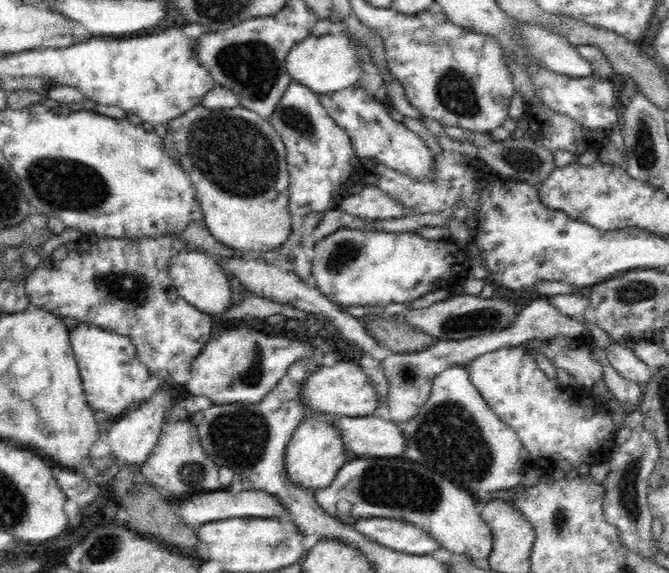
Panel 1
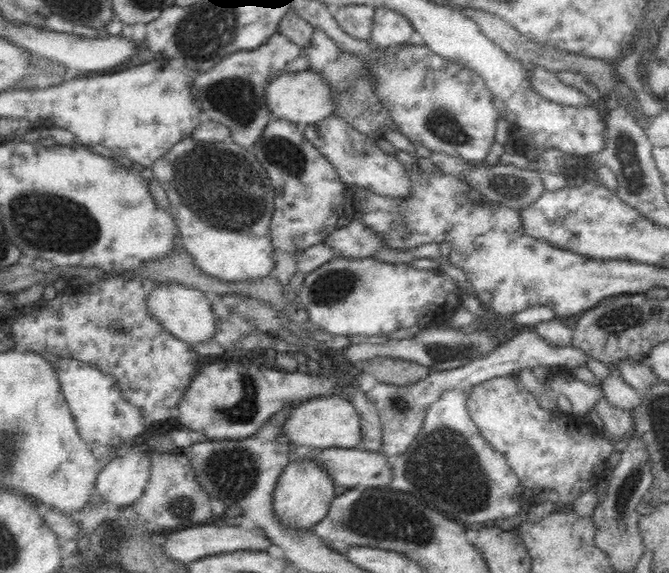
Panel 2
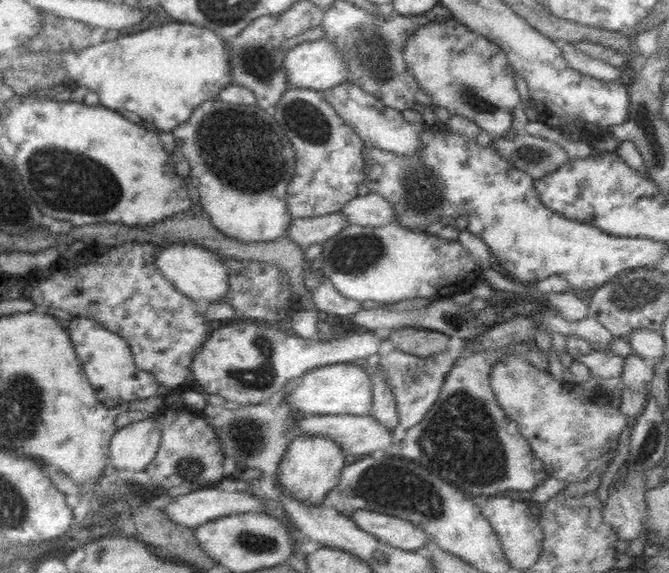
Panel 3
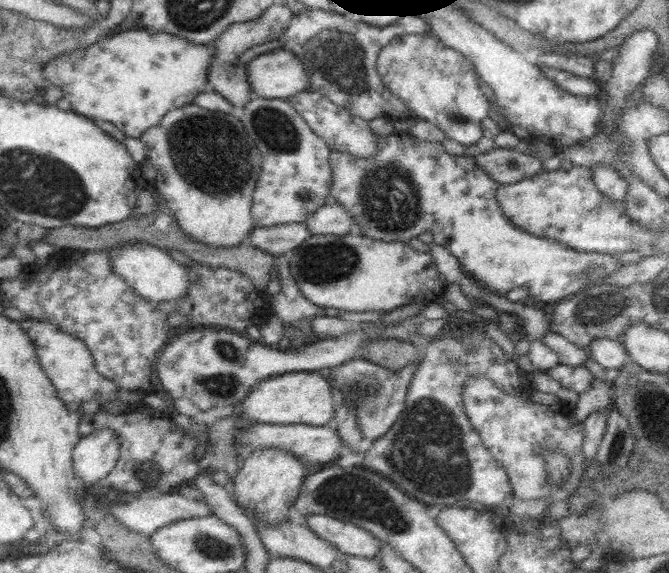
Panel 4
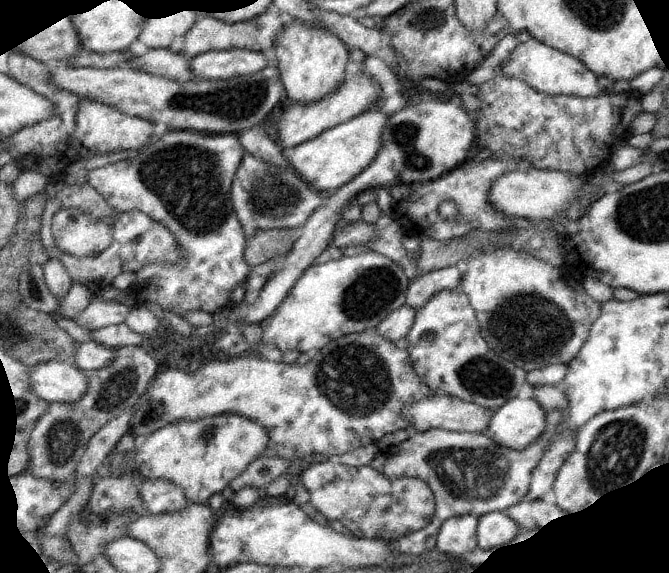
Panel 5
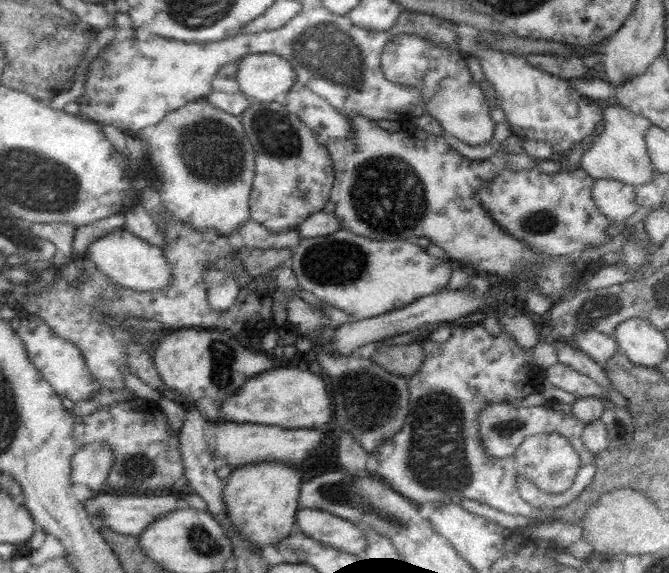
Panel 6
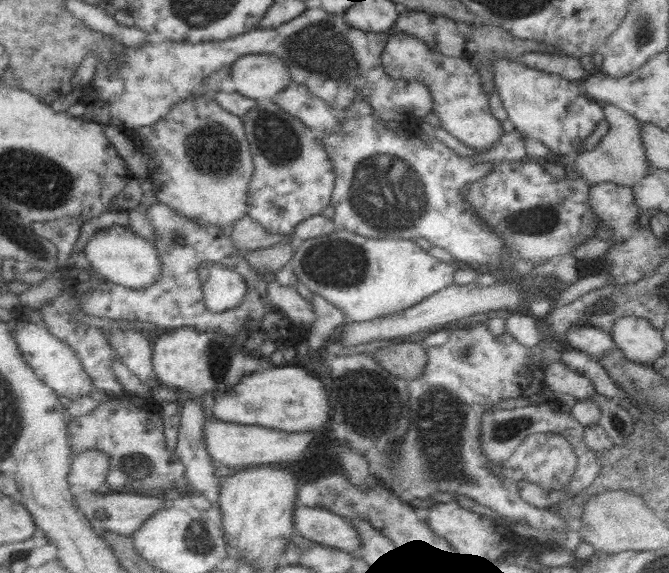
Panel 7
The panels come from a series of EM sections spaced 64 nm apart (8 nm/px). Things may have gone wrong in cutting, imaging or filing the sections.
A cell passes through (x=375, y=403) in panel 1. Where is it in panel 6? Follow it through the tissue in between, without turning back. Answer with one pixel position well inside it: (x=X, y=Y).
(x=289, y=399)

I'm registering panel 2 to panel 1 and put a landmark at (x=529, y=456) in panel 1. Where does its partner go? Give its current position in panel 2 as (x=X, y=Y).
(x=522, y=484)

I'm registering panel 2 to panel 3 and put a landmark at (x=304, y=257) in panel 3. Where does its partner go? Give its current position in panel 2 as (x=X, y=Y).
(x=286, y=292)

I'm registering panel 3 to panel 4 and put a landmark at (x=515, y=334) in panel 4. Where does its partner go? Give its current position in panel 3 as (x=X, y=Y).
(x=550, y=322)

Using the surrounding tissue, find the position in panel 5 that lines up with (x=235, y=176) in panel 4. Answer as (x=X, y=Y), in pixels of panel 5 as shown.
(x=497, y=319)

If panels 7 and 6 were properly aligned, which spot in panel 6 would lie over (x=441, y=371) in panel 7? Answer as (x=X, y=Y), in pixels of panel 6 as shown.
(x=441, y=371)

